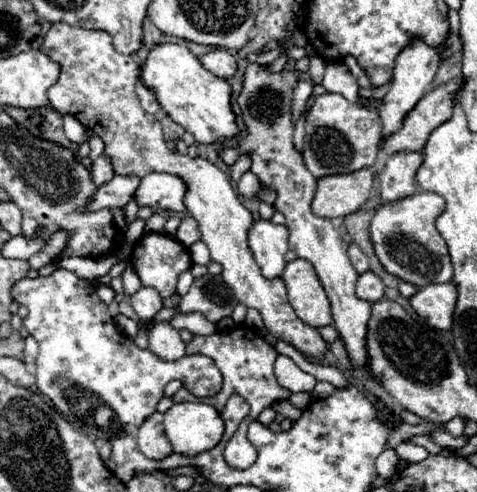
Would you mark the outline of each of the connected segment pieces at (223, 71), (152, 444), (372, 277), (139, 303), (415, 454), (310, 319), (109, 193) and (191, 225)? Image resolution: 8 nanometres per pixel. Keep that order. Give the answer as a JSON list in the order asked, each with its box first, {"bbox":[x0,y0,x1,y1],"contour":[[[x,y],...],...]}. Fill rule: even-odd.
[{"bbox":[199,48,237,80],"contour":[[[221,48],[213,50],[209,54],[203,54],[199,60],[209,72],[213,72],[215,76],[225,78],[225,80],[233,78],[233,74],[237,72],[237,62],[235,62],[233,54],[227,50],[221,50]]]},{"bbox":[139,412,173,460],"contour":[[[155,412],[139,428],[139,450],[151,460],[163,460],[173,454],[173,448],[163,430],[163,414]]]},{"bbox":[357,272,385,302],"contour":[[[363,272],[357,280],[357,296],[367,302],[377,302],[385,296],[385,286],[381,278],[373,272]]]},{"bbox":[129,288,163,320],"contour":[[[141,288],[137,294],[133,294],[129,298],[133,310],[137,312],[139,318],[149,320],[153,318],[161,308],[163,308],[163,298],[159,296],[159,292],[155,288]]]},{"bbox":[395,442,429,462],"contour":[[[401,442],[395,452],[401,456],[401,460],[409,460],[409,462],[423,462],[429,452],[423,448],[423,446],[417,446],[417,444],[411,444],[411,442]]]},{"bbox":[283,260,333,328],"contour":[[[293,260],[283,270],[283,280],[287,286],[287,296],[297,316],[313,326],[323,328],[333,322],[327,294],[307,260]]]},{"bbox":[89,174,141,210],"contour":[[[117,174],[109,184],[101,186],[97,190],[97,196],[89,202],[89,210],[101,210],[101,208],[123,208],[129,198],[135,194],[141,178],[139,176],[121,176]]]},{"bbox":[175,216,201,248],"contour":[[[191,216],[183,218],[183,222],[181,222],[181,226],[179,226],[179,230],[177,230],[175,238],[177,238],[177,240],[181,240],[181,244],[185,244],[185,248],[189,248],[191,244],[195,244],[195,242],[201,238],[197,220],[193,220]]]}]

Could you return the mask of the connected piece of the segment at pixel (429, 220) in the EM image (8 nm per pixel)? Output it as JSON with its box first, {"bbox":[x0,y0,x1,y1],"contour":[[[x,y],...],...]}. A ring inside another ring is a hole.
{"bbox":[371,190,453,288],"contour":[[[421,190],[419,194],[383,204],[373,216],[371,240],[381,264],[385,270],[405,282],[411,282],[419,288],[429,284],[441,284],[453,280],[453,264],[449,258],[447,244],[435,228],[435,220],[445,210],[445,200],[435,192]]]}

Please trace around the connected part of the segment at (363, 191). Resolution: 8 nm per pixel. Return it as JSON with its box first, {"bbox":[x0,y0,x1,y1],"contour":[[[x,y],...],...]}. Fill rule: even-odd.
{"bbox":[311,168,375,220],"contour":[[[369,168],[341,176],[325,176],[317,180],[317,192],[311,208],[317,216],[329,220],[355,214],[371,198],[373,180],[375,176]]]}

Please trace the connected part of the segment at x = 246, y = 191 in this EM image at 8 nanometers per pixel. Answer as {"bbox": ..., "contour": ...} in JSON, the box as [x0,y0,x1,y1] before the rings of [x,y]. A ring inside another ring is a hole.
{"bbox":[237,172,261,198],"contour":[[[245,172],[245,174],[241,176],[241,180],[237,182],[237,190],[239,190],[239,194],[245,198],[255,196],[259,188],[261,188],[261,182],[259,182],[259,178],[257,178],[253,172]]]}

